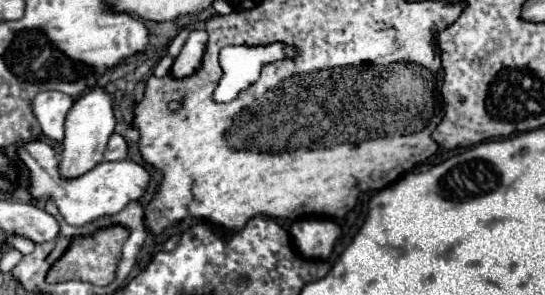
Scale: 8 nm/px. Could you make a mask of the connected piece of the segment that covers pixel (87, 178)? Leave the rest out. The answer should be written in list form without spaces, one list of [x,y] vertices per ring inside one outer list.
[[[39,140],[21,144],[17,148],[17,156],[29,170],[29,182],[31,182],[29,194],[35,200],[53,200],[57,204],[61,216],[65,218],[65,222],[69,222],[73,226],[87,224],[89,220],[95,220],[95,218],[105,216],[105,214],[107,216],[117,214],[129,202],[139,200],[149,184],[147,168],[137,164],[137,162],[129,162],[129,160],[101,162],[93,170],[81,174],[79,178],[65,180],[59,174],[59,158],[57,158],[55,150],[49,144],[39,142]]]

